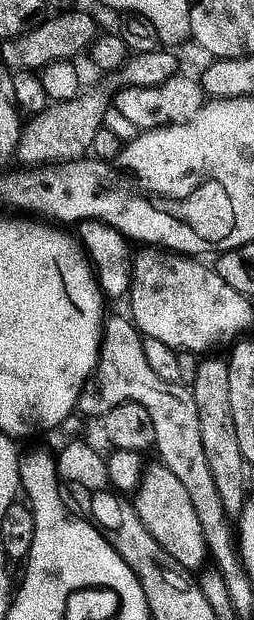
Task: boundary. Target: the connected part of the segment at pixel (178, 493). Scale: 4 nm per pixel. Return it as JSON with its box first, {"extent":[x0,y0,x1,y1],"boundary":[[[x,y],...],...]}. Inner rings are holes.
{"extent":[135,465,210,572],"boundary":[[[157,465],[150,475],[148,472],[144,476],[135,495],[135,506],[138,517],[151,533],[151,537],[155,537],[162,552],[178,568],[186,572],[197,571],[204,565],[205,559],[207,563],[210,554],[205,540],[205,527],[199,521],[199,513],[195,513],[195,501],[191,501],[191,493],[187,493],[187,485],[183,485],[183,481],[179,481],[179,477],[171,473],[171,469]]]}

